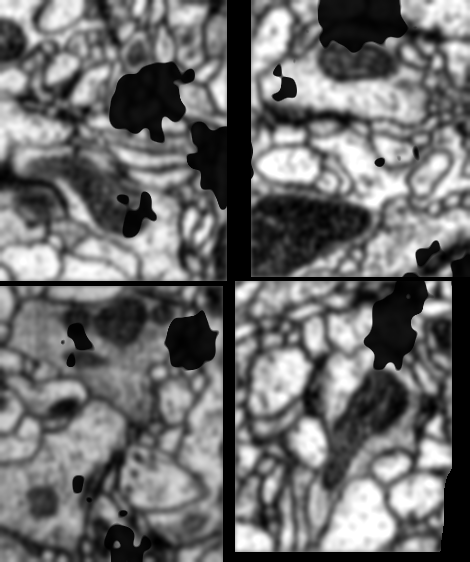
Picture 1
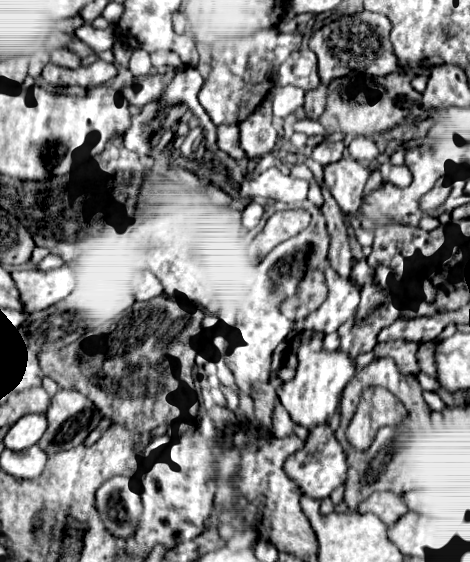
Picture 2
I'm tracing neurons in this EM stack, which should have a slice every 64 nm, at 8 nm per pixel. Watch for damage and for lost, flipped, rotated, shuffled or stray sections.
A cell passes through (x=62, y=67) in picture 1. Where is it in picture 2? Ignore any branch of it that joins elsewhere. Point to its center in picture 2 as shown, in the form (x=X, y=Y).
(x=64, y=59)

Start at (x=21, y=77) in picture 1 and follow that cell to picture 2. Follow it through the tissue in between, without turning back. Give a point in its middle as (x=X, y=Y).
(x=13, y=71)

